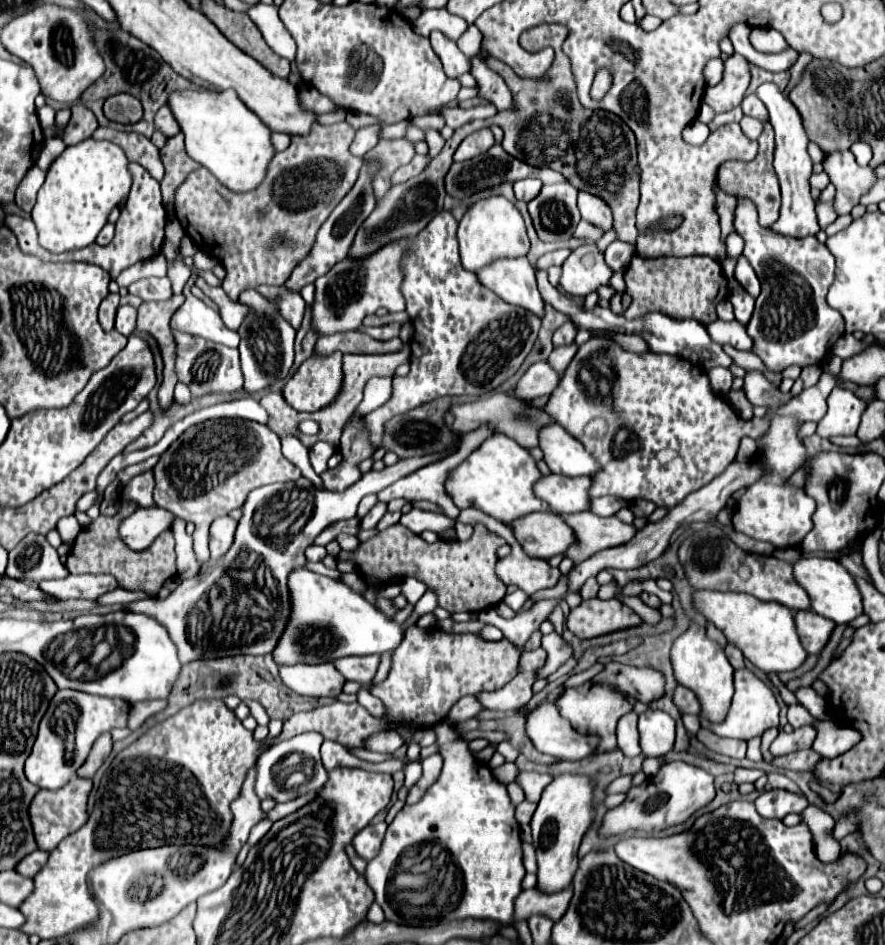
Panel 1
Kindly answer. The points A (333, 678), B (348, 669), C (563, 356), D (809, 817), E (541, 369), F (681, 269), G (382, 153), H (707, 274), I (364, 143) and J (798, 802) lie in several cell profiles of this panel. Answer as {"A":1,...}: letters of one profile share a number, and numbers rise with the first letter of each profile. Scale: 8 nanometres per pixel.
{"A":1,"B":2,"C":3,"D":4,"E":5,"F":6,"G":7,"H":6,"I":8,"J":9}

